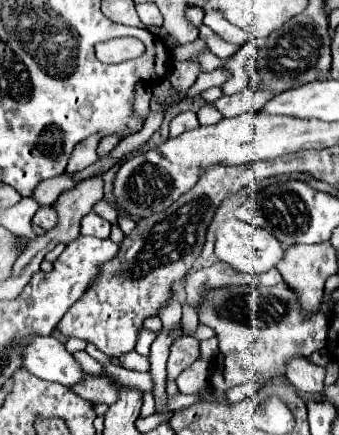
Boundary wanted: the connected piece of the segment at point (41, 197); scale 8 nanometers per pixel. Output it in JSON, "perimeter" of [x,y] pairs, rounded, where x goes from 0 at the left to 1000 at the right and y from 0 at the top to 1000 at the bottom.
{"perimeter":[[[186,398],[186,402],[174,402],[174,407],[121,416],[121,421],[103,430],[103,439],[97,439],[91,453],[97,453],[109,467],[150,471],[150,462],[162,462],[162,457],[174,453],[174,448],[168,448],[174,439],[186,439],[186,434],[209,434],[221,421],[227,421],[227,416],[215,416],[198,398]]]}

